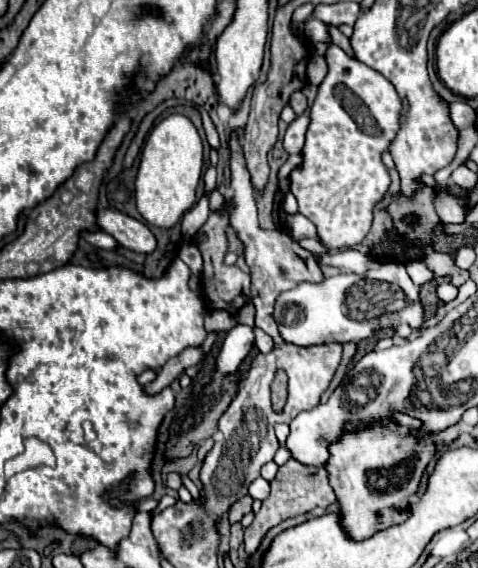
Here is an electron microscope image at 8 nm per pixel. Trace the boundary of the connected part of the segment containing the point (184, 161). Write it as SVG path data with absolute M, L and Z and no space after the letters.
M170 115L154 127L142 149L142 161L136 177L138 213L154 227L170 229L196 203L196 185L202 175L202 141L184 115Z

